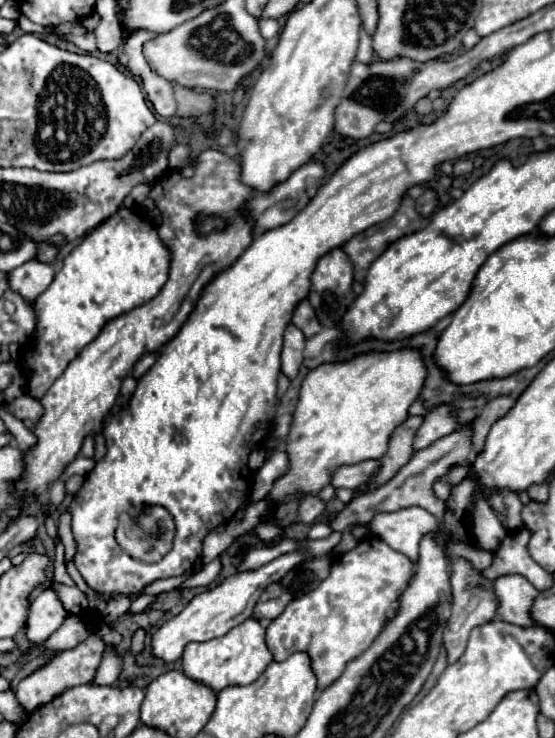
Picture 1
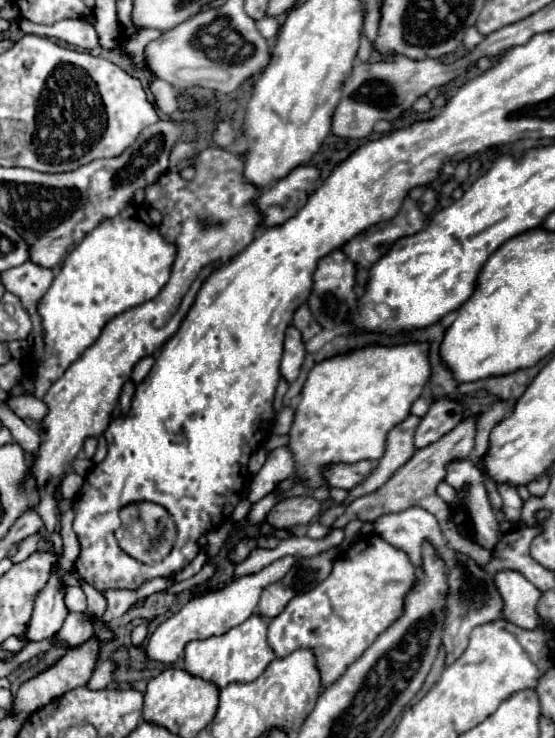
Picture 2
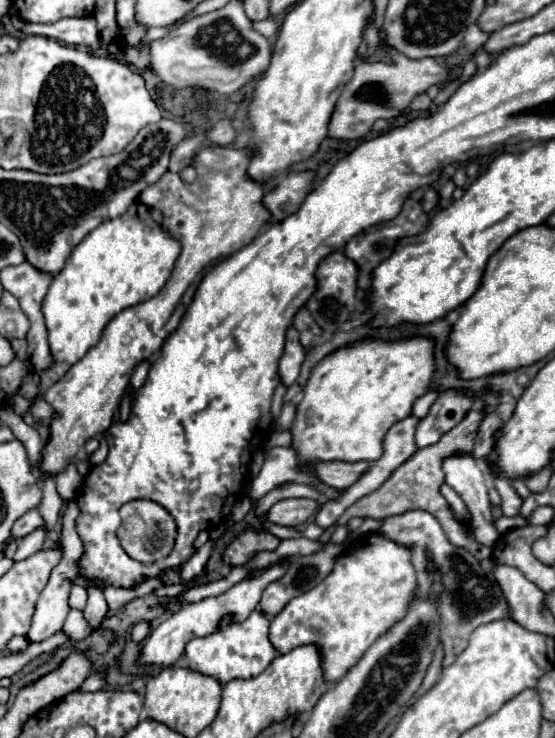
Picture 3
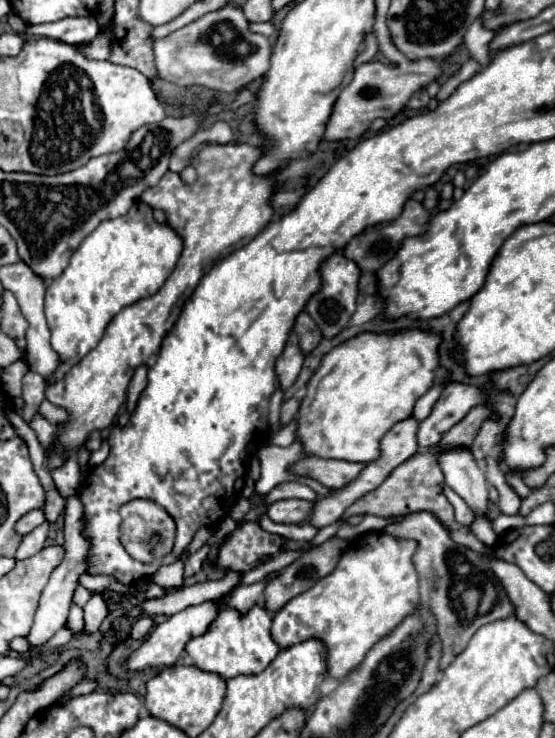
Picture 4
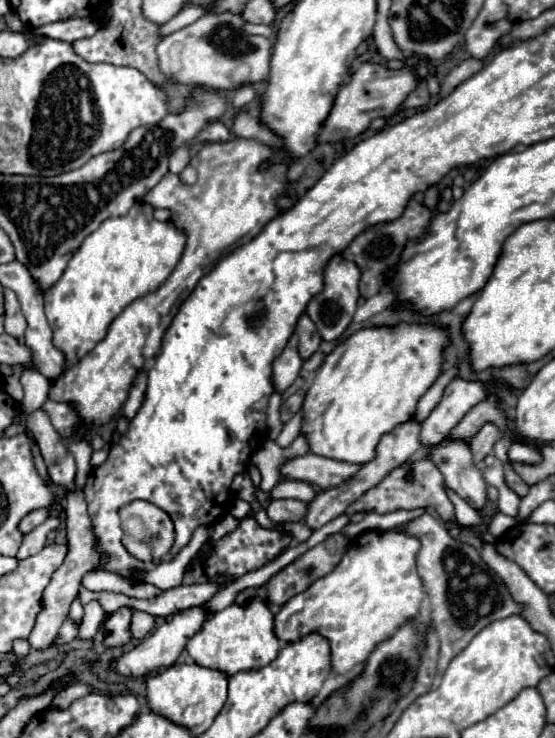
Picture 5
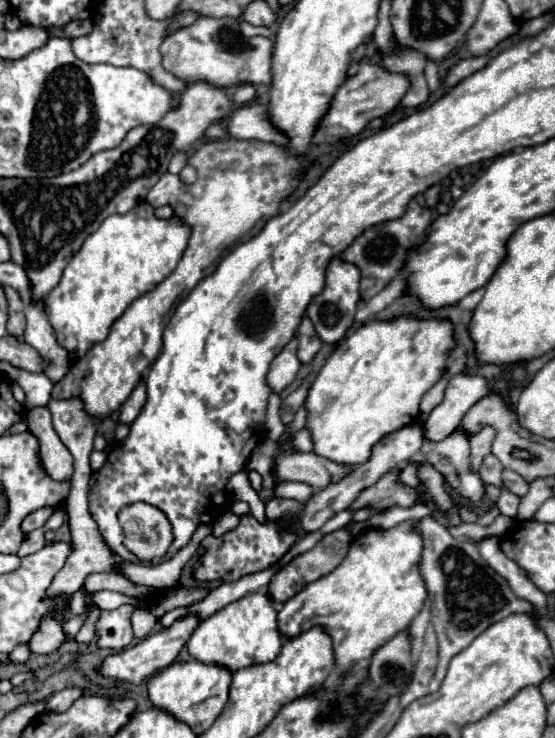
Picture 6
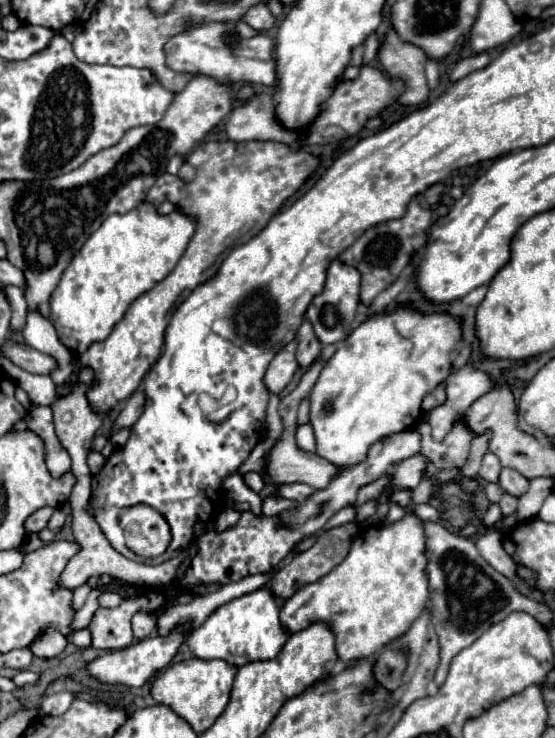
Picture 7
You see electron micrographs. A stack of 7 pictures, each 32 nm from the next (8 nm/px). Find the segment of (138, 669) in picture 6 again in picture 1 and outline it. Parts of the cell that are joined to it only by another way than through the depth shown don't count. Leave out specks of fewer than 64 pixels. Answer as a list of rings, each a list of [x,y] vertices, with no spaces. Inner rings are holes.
[[[294,550],[294,552],[274,558],[272,562],[260,566],[258,570],[236,572],[230,578],[226,578],[224,582],[220,582],[218,586],[214,586],[212,590],[198,594],[178,616],[174,616],[162,628],[156,630],[156,634],[152,638],[154,656],[162,658],[164,662],[174,662],[176,658],[182,656],[188,642],[208,642],[212,638],[224,636],[230,628],[242,624],[244,620],[248,620],[252,616],[252,610],[254,610],[262,590],[268,584],[282,580],[286,576],[286,572],[290,572],[294,566],[298,566],[300,562],[304,562],[308,558],[310,558],[310,554],[306,554],[304,550]]]

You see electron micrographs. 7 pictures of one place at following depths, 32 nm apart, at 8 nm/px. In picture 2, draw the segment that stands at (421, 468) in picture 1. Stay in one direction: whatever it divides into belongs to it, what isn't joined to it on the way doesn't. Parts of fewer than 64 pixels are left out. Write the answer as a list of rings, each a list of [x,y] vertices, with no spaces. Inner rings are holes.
[[[476,416],[474,418],[468,418],[468,420],[462,420],[450,434],[442,436],[440,440],[436,440],[434,444],[430,444],[428,448],[422,448],[422,450],[416,450],[414,456],[402,466],[398,468],[398,472],[382,486],[378,488],[376,492],[370,492],[366,496],[360,496],[356,498],[354,502],[350,502],[346,506],[346,510],[342,512],[342,516],[338,516],[332,524],[332,528],[344,528],[350,520],[360,520],[360,522],[372,522],[376,520],[376,516],[382,516],[382,514],[392,514],[392,512],[402,512],[404,508],[412,508],[412,506],[420,506],[428,512],[432,512],[442,528],[442,534],[444,538],[448,540],[448,546],[460,554],[466,554],[468,558],[472,558],[478,566],[486,566],[492,558],[492,550],[486,550],[478,544],[474,544],[470,538],[466,536],[460,536],[458,528],[452,524],[450,516],[452,516],[452,510],[450,506],[436,494],[436,484],[440,480],[444,480],[446,476],[446,464],[448,462],[454,462],[454,460],[466,460],[472,452],[472,446],[474,446],[474,428],[476,424]]]

